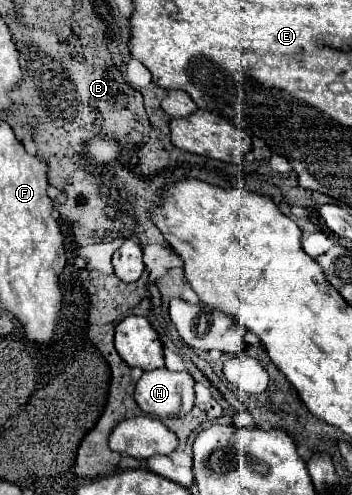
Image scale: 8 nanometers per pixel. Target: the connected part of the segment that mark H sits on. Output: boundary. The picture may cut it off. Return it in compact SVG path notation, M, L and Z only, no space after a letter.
M169 369L145 371L143 377L135 383L133 399L137 405L159 419L163 417L181 417L185 413L185 391L189 379L189 409L193 409L193 377L187 371L173 373Z

